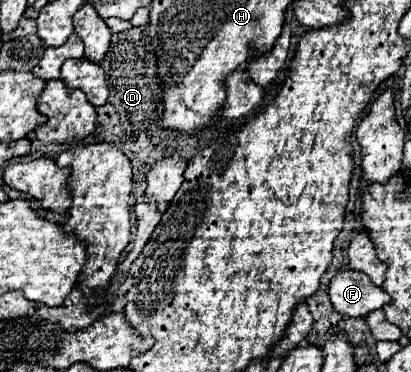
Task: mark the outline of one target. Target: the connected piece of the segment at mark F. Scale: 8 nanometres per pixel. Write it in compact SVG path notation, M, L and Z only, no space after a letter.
M340 270L334 276L328 294L338 314L356 318L362 318L390 302L390 296L380 286L372 284L368 276L356 270Z

